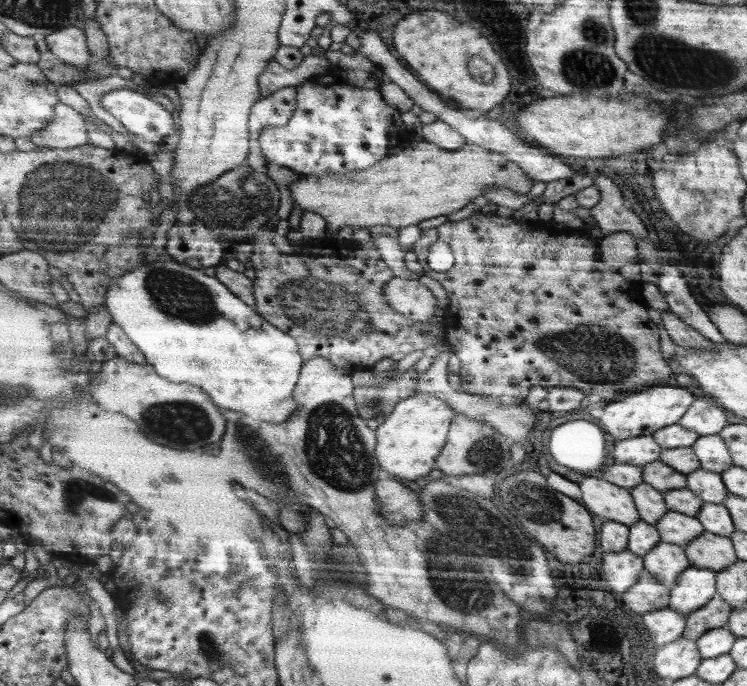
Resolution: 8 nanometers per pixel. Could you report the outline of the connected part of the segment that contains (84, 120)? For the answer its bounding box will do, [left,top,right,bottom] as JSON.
[31,104,90,150]

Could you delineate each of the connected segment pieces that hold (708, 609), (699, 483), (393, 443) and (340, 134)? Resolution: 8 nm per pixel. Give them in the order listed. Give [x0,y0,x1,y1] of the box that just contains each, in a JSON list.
[[683,594,730,641],[686,469,728,504],[375,395,456,485],[257,69,411,176]]

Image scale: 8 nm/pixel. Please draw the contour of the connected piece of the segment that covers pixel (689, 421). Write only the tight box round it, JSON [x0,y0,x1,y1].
[679,398,728,435]

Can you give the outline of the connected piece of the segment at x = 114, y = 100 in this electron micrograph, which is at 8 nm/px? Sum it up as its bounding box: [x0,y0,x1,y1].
[100,88,172,143]

